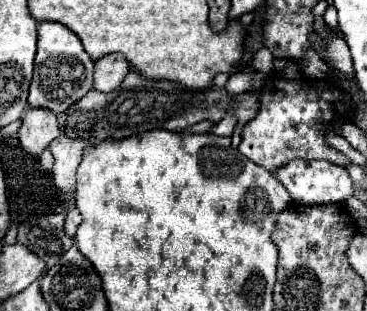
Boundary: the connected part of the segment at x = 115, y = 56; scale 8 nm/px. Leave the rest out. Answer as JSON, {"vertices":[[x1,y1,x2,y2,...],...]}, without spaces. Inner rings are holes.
{"vertices":[[111,53,95,61,95,87,103,93,109,93,121,85,129,73,129,63,123,53]]}

